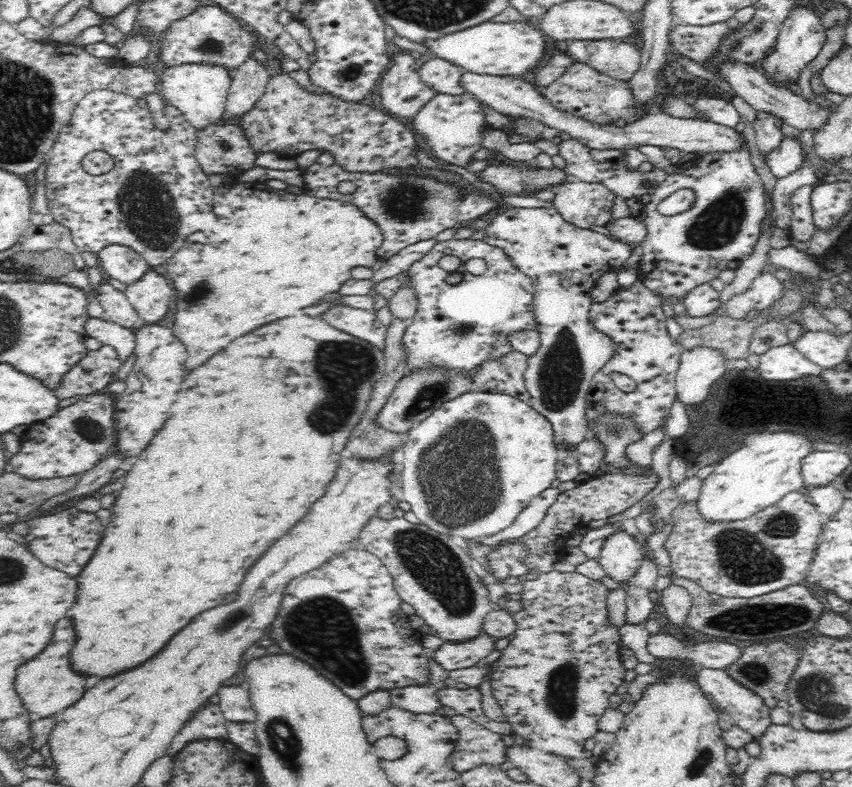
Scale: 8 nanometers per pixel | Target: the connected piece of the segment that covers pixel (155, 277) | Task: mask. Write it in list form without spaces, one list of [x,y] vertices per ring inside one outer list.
[[[150,268],[138,282],[126,286],[124,294],[144,324],[155,324],[166,316],[170,300],[174,298],[174,288],[170,288],[167,277]]]

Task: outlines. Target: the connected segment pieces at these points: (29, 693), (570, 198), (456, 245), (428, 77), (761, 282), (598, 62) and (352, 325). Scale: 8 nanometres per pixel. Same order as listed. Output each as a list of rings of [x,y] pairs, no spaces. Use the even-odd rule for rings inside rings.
[[[62,618],[56,624],[52,642],[44,648],[44,652],[40,652],[36,658],[32,658],[32,662],[26,662],[18,670],[16,690],[22,698],[24,708],[28,712],[36,712],[38,718],[60,714],[60,710],[78,702],[82,698],[82,694],[86,692],[86,680],[88,678],[86,676],[82,678],[70,670],[70,650],[74,646],[74,640],[76,640],[76,634],[74,634],[72,622],[68,618]]]
[[[572,179],[556,187],[556,197],[552,202],[556,210],[569,224],[580,229],[592,226],[606,226],[612,218],[612,208],[616,202],[616,194],[600,183],[587,183]]]
[[[450,239],[438,241],[430,252],[418,262],[414,262],[410,269],[401,276],[408,287],[414,289],[418,306],[416,314],[408,322],[403,336],[403,348],[407,354],[407,372],[422,370],[422,368],[443,368],[444,370],[459,370],[467,376],[474,376],[482,362],[498,360],[513,351],[508,343],[508,336],[514,332],[535,329],[536,320],[532,310],[535,294],[532,279],[517,270],[516,266],[508,259],[504,250],[492,246],[483,240]],[[444,256],[456,256],[461,261],[481,259],[486,262],[488,270],[482,276],[472,276],[462,272],[462,280],[457,284],[448,284],[445,272],[438,266]]]
[[[432,57],[418,68],[422,82],[438,93],[461,95],[465,92],[460,79],[465,70],[447,60]]]
[[[769,265],[751,282],[749,288],[727,300],[724,306],[725,314],[733,319],[745,319],[752,310],[768,310],[775,308],[774,302],[778,302],[784,294],[784,282],[774,277],[773,269]]]
[[[619,39],[570,40],[568,50],[563,51],[578,62],[623,81],[630,80],[641,61],[641,51]]]
[[[334,293],[324,301],[332,301],[332,308],[322,314],[322,318],[337,330],[346,332],[352,337],[365,340],[378,350],[384,351],[386,346],[387,327],[380,322],[372,310],[354,308],[346,304],[337,304],[341,295]]]

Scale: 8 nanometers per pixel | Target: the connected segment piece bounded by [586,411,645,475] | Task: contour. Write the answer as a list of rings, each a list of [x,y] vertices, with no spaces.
[[[599,412],[594,421],[588,420],[587,425],[589,429],[586,437],[597,438],[603,444],[603,462],[611,470],[628,475],[640,475],[643,472],[640,465],[626,457],[626,446],[645,436],[640,433],[636,421],[630,415]]]

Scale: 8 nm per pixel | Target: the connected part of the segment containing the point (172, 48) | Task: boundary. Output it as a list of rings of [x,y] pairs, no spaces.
[[[219,5],[200,6],[167,28],[158,50],[158,60],[165,68],[180,64],[215,64],[231,71],[252,57],[255,46],[260,46],[258,42],[257,34],[251,28],[226,13]]]

